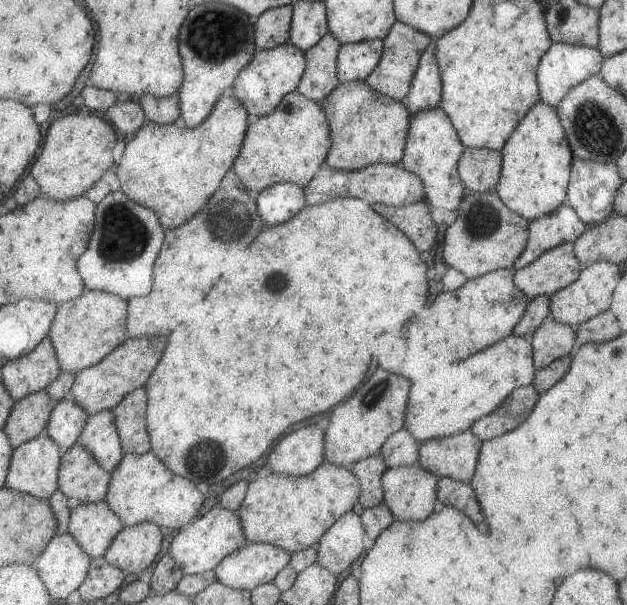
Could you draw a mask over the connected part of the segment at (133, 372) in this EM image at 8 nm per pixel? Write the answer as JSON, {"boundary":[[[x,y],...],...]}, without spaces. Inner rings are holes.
{"boundary":[[[142,338],[126,339],[113,353],[110,353],[97,365],[77,372],[71,397],[86,410],[89,415],[102,411],[114,410],[121,402],[140,387],[145,387],[156,366],[162,360],[162,354],[168,346],[168,338]]]}

